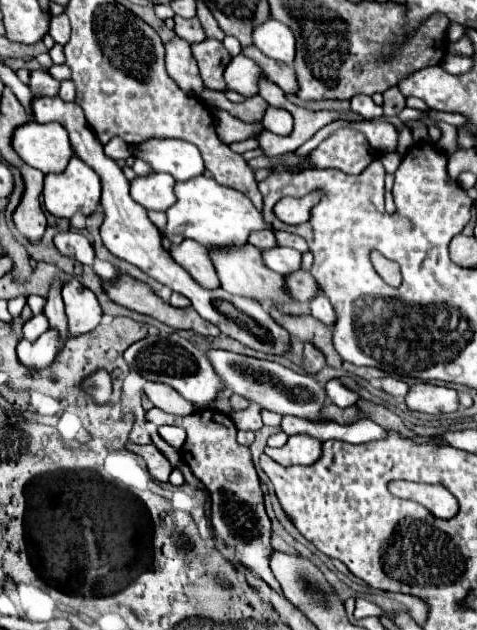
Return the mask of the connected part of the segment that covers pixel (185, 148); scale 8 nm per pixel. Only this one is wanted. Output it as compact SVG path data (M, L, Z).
M150 138L134 148L134 156L142 158L156 172L168 172L176 180L188 180L204 172L202 156L190 142L178 138Z

